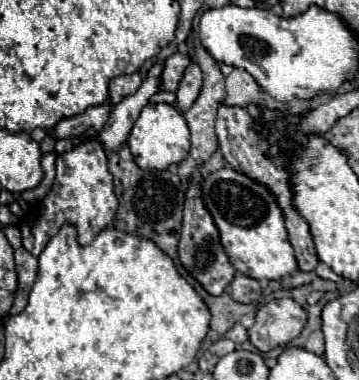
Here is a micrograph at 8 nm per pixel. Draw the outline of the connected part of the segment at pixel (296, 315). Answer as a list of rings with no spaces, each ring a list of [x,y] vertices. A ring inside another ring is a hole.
[[[294,299],[270,301],[256,313],[256,323],[248,329],[250,343],[260,351],[272,351],[296,339],[306,325],[306,311]]]

